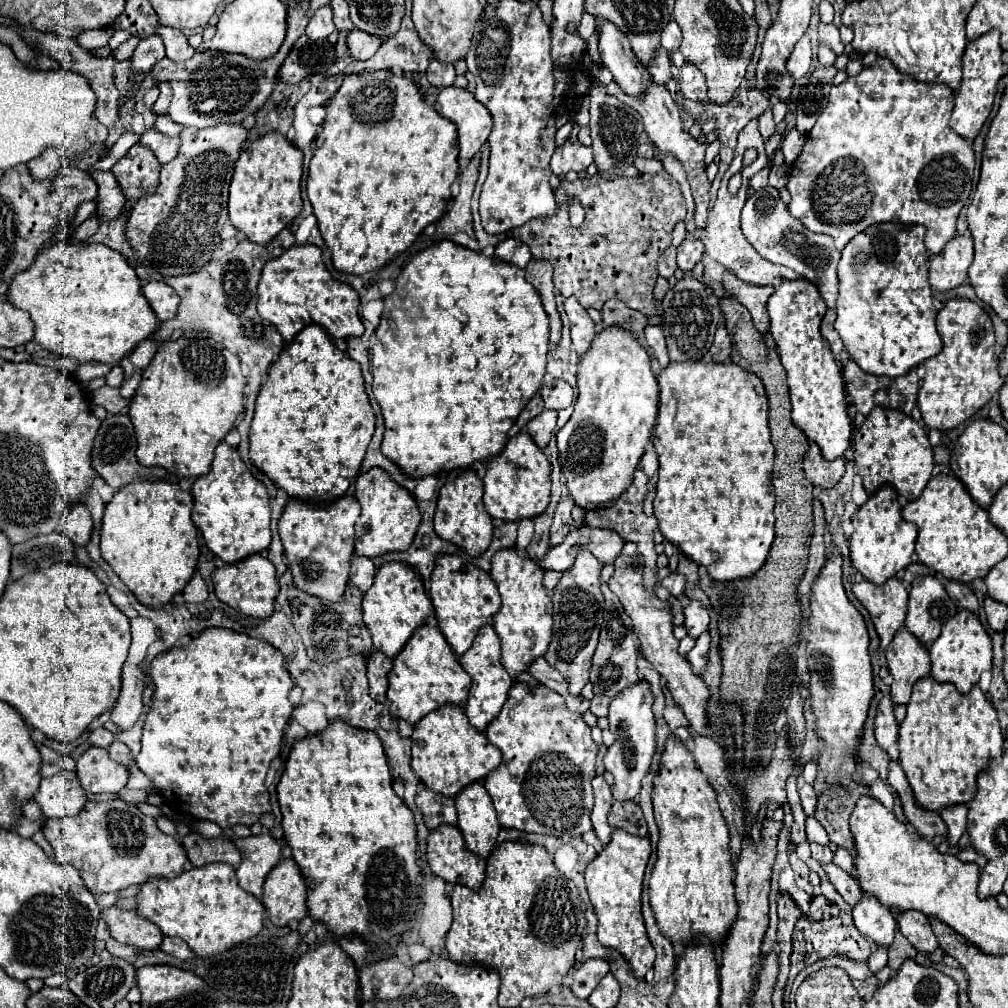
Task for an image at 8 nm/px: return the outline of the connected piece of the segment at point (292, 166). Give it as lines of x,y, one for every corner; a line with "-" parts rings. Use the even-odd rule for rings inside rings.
266,133
252,141
236,161
230,183
228,215
236,229
240,229
252,243
270,243
284,227
288,227
302,211
300,199
302,179
302,151
294,147
282,133

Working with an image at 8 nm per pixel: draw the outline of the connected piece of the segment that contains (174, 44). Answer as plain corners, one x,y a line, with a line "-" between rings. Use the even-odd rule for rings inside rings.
160,27
156,29
156,35
162,37
164,45
166,45
166,57
170,57
170,61
186,61
186,37
182,35
182,31
170,29
170,27

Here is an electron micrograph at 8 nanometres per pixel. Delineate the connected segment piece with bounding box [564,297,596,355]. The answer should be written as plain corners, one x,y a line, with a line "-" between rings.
568,297
564,301
564,309
566,309
566,315
570,319
570,335
572,335
572,347
578,355
586,353
592,339
596,337
596,327
592,323
592,319
588,317
586,309
574,299
574,297

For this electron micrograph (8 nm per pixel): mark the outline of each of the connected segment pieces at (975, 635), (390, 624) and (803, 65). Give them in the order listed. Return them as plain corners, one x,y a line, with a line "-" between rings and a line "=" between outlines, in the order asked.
958,611
956,617
948,619
942,627
940,637
930,645
930,659
932,659
932,671
930,677
938,683
952,683
960,693
968,693
972,685
978,683
982,671
988,671
992,667
992,643
988,633
984,631
982,623
974,613
=
384,563
376,577
374,585
364,593
364,623
372,635
374,647
382,651
388,657
396,657
406,641
412,637
412,633
422,627
430,615
434,615
434,605
424,591
422,579
416,575
416,571
410,565
404,563
=
804,35
804,37
796,43
796,47
794,47
794,51
792,51
792,55
790,55
786,67
788,67
788,73
790,73
794,79
800,79
800,77
806,75
810,63
812,63
810,37

